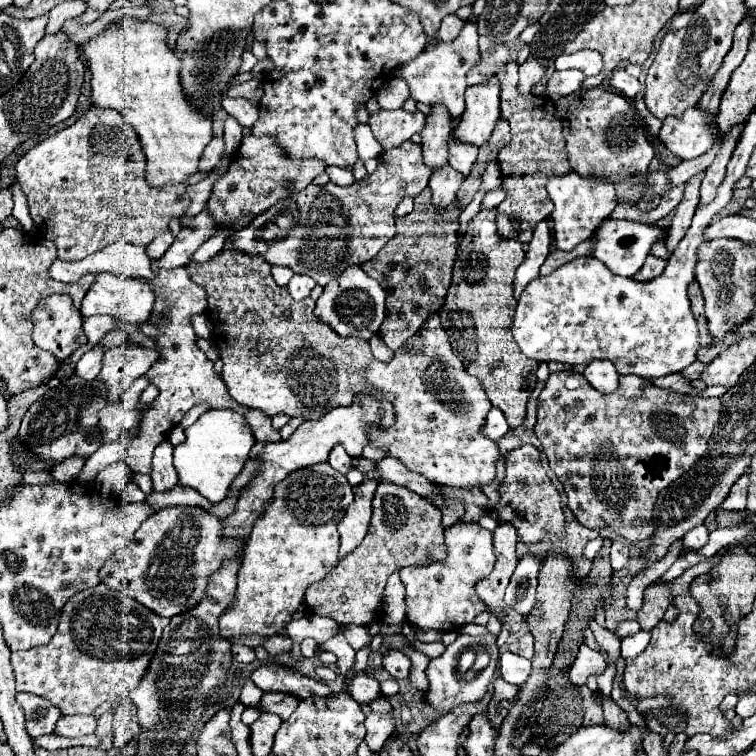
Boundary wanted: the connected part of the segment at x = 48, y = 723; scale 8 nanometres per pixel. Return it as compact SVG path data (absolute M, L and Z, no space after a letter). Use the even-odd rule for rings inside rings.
M18 693L16 701L22 705L26 713L26 731L30 737L54 733L56 723L62 717L62 713L52 703L30 693Z

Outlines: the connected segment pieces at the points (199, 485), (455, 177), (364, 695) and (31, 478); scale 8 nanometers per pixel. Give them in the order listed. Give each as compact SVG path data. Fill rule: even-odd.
M210 409L186 431L186 441L174 447L174 467L178 473L178 485L190 487L206 497L210 503L220 503L234 477L248 461L248 453L256 443L248 421L228 409Z
M444 165L444 167L438 167L436 171L432 171L430 189L432 189L434 207L436 209L448 207L456 199L456 193L458 193L462 181L464 181L464 175L460 175L460 171L452 169L450 165Z
M354 675L350 677L350 697L360 705L368 705L380 697L380 685L368 675Z
M27 471L22 478L23 484L44 485L53 480L48 471Z

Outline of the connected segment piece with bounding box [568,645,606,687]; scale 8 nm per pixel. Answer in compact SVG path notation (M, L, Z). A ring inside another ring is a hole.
M582 645L568 675L570 675L572 683L582 687L582 685L586 685L590 675L602 675L604 669L606 669L606 661L604 661L602 653L590 649L588 645Z

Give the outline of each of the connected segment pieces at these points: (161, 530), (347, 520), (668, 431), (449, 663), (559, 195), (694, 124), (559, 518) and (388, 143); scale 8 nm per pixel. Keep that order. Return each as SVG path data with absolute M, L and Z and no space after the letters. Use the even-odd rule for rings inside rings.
M166 507L150 515L140 529L136 531L134 541L126 547L116 551L100 569L100 581L116 591L122 591L124 595L136 599L150 611L154 611L160 617L172 617L178 613L184 613L192 609L202 597L204 587L208 585L210 575L220 569L220 563L228 557L236 557L238 541L236 539L224 539L222 535L222 519L206 513L202 507Z
M366 479L358 487L354 487L354 501L346 509L346 515L338 523L340 531L340 557L346 557L368 533L370 515L372 515L372 499L378 487L376 479Z
M562 371L552 373L538 397L538 419L534 435L540 439L548 457L550 469L562 481L568 507L574 517L588 529L612 529L628 541L644 541L652 537L652 511L658 493L672 481L688 473L708 451L708 441L714 425L720 421L722 401L718 397L702 399L670 389L654 387L648 379L622 375L620 387L614 393L600 393L584 379L582 373Z
M492 635L484 637L480 643L476 643L476 637L458 637L454 643L450 643L450 645L446 647L446 651L444 651L440 657L436 657L436 659L430 661L430 665L428 665L428 669L426 669L430 687L428 687L426 695L424 695L424 701L426 701L436 713L440 713L440 715L450 713L454 707L460 707L460 705L464 705L464 703L480 701L480 699L486 695L488 685L490 685L492 679L494 679L494 673L496 673L496 667L498 667L498 657L500 657L498 645L496 645L496 639L494 639ZM466 649L478 649L478 651L486 651L486 653L490 655L490 665L488 665L484 671L480 671L476 677L472 677L472 679L464 679L464 677L456 671L458 659L460 659L462 651L466 651Z
M574 171L564 177L550 177L546 183L548 195L554 203L552 225L554 225L554 245L562 251L572 251L578 243L592 237L596 227L614 211L618 205L614 185L604 179L584 179Z
M700 107L688 109L680 119L664 119L658 133L660 141L678 159L688 161L706 153L718 137L716 123L708 123L708 115L700 115Z
M522 445L506 455L506 479L500 489L500 503L494 515L512 523L524 543L536 543L546 537L564 533L564 511L560 493L540 465L540 453L534 445Z
M404 109L396 111L380 111L370 115L370 127L374 137L380 141L384 149L392 149L408 141L414 133L420 133L424 125L424 113L408 113Z

